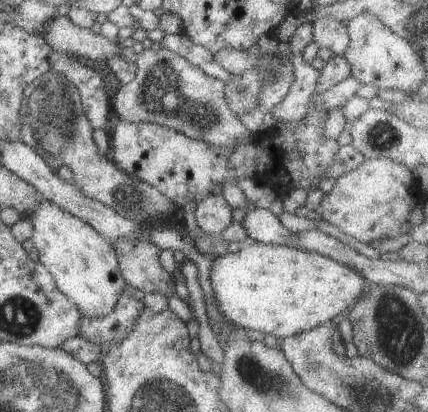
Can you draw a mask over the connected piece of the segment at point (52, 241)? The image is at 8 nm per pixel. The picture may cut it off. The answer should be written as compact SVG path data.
M40 201L32 215L26 216L30 225L32 225L33 234L31 237L33 249L38 253L39 262L48 269L48 273L52 275L56 282L56 287L68 299L72 299L72 303L76 305L81 317L86 319L100 319L106 317L114 311L120 295L124 295L126 287L125 279L117 264L117 257L110 241L107 241L103 235L94 231L87 223L82 223L80 219L72 217L70 213L62 211L60 207L56 207L52 201Z

